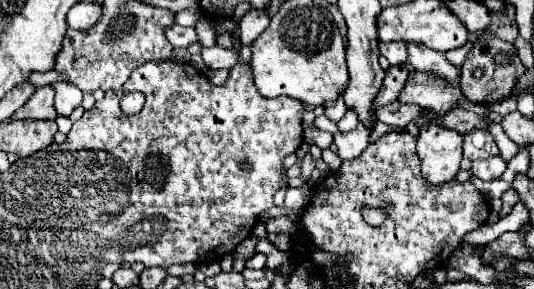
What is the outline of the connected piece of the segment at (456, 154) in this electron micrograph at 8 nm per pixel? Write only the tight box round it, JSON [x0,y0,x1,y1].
[418,125,462,185]

